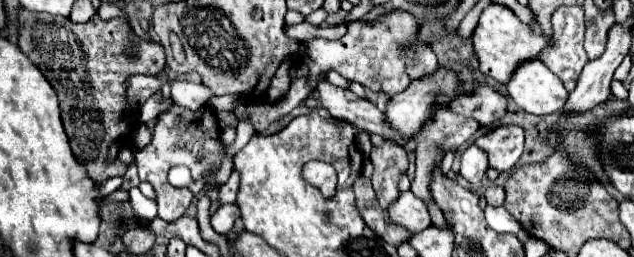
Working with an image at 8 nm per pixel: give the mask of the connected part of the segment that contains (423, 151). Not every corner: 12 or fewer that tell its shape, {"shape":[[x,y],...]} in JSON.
{"shape":[[446,109],[416,133],[412,193],[432,199],[428,181],[440,153],[480,129],[476,119]]}

